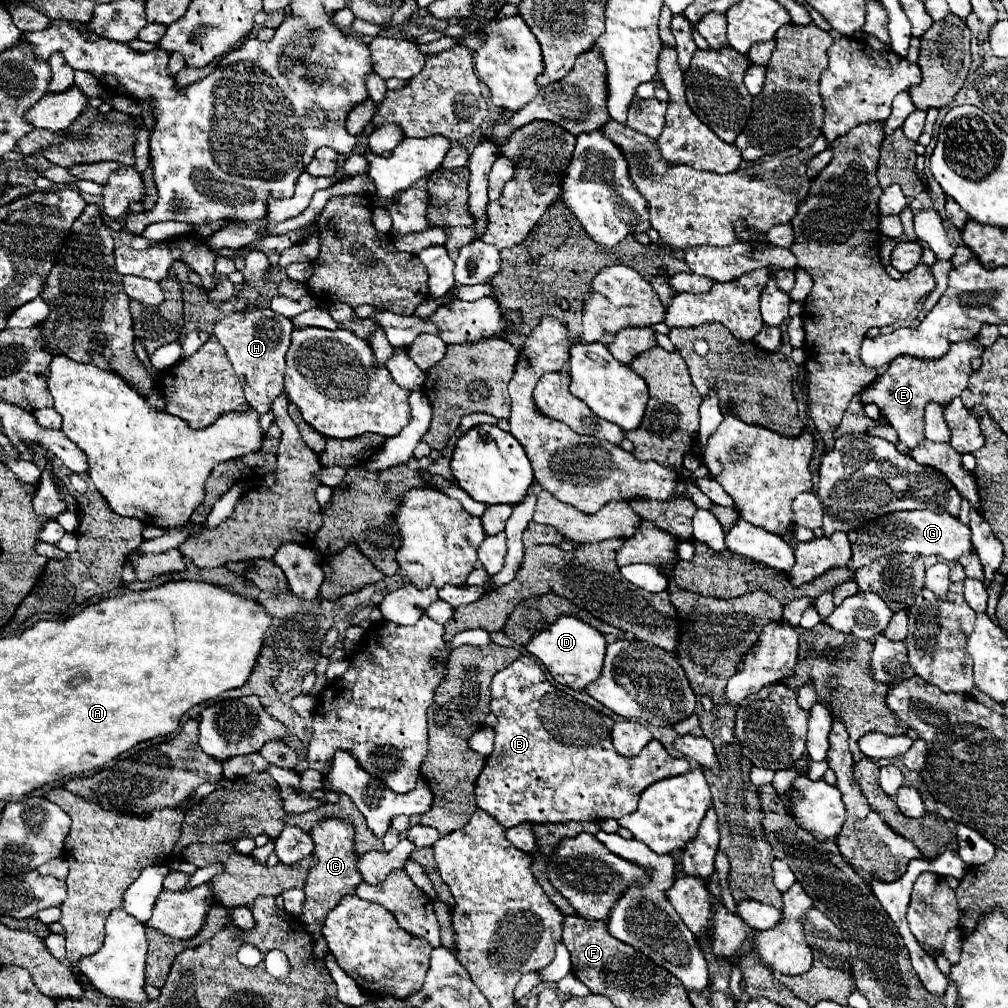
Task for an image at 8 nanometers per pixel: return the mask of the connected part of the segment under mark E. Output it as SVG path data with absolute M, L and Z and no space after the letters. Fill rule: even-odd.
M977 340L969 342L957 342L941 360L917 360L915 356L899 356L889 364L889 370L881 376L875 378L869 388L861 392L861 404L875 404L883 418L897 430L899 442L907 448L915 448L923 438L923 410L929 402L937 402L941 406L949 404L949 400L959 396L965 386L969 376L973 374L971 360L975 356L983 354L983 346ZM945 392L945 394L943 394Z

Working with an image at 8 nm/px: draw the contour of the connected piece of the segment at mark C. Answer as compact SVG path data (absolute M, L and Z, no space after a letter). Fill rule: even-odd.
M323 818L317 820L311 828L311 838L315 842L313 858L315 864L309 868L309 876L305 880L305 904L301 908L301 922L313 940L321 938L321 928L325 924L325 916L331 908L335 908L343 896L355 894L357 884L361 884L361 874L357 874L357 852L355 852L355 828L351 822L341 818Z

